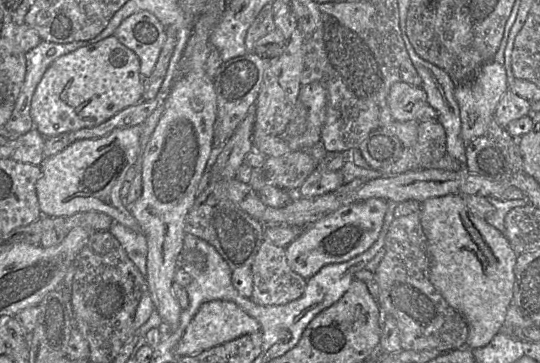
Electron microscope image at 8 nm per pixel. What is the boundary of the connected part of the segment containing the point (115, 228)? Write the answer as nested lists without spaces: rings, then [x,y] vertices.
[[[113,222],[108,231],[120,242],[140,273],[146,276],[148,247],[144,234],[135,232],[118,222]]]

